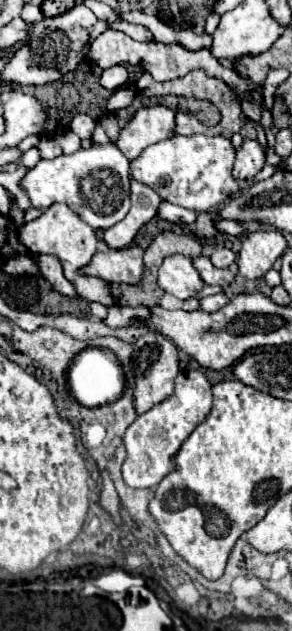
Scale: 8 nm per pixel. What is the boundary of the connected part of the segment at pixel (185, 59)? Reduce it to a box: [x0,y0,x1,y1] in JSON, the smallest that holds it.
[90,28,266,110]

